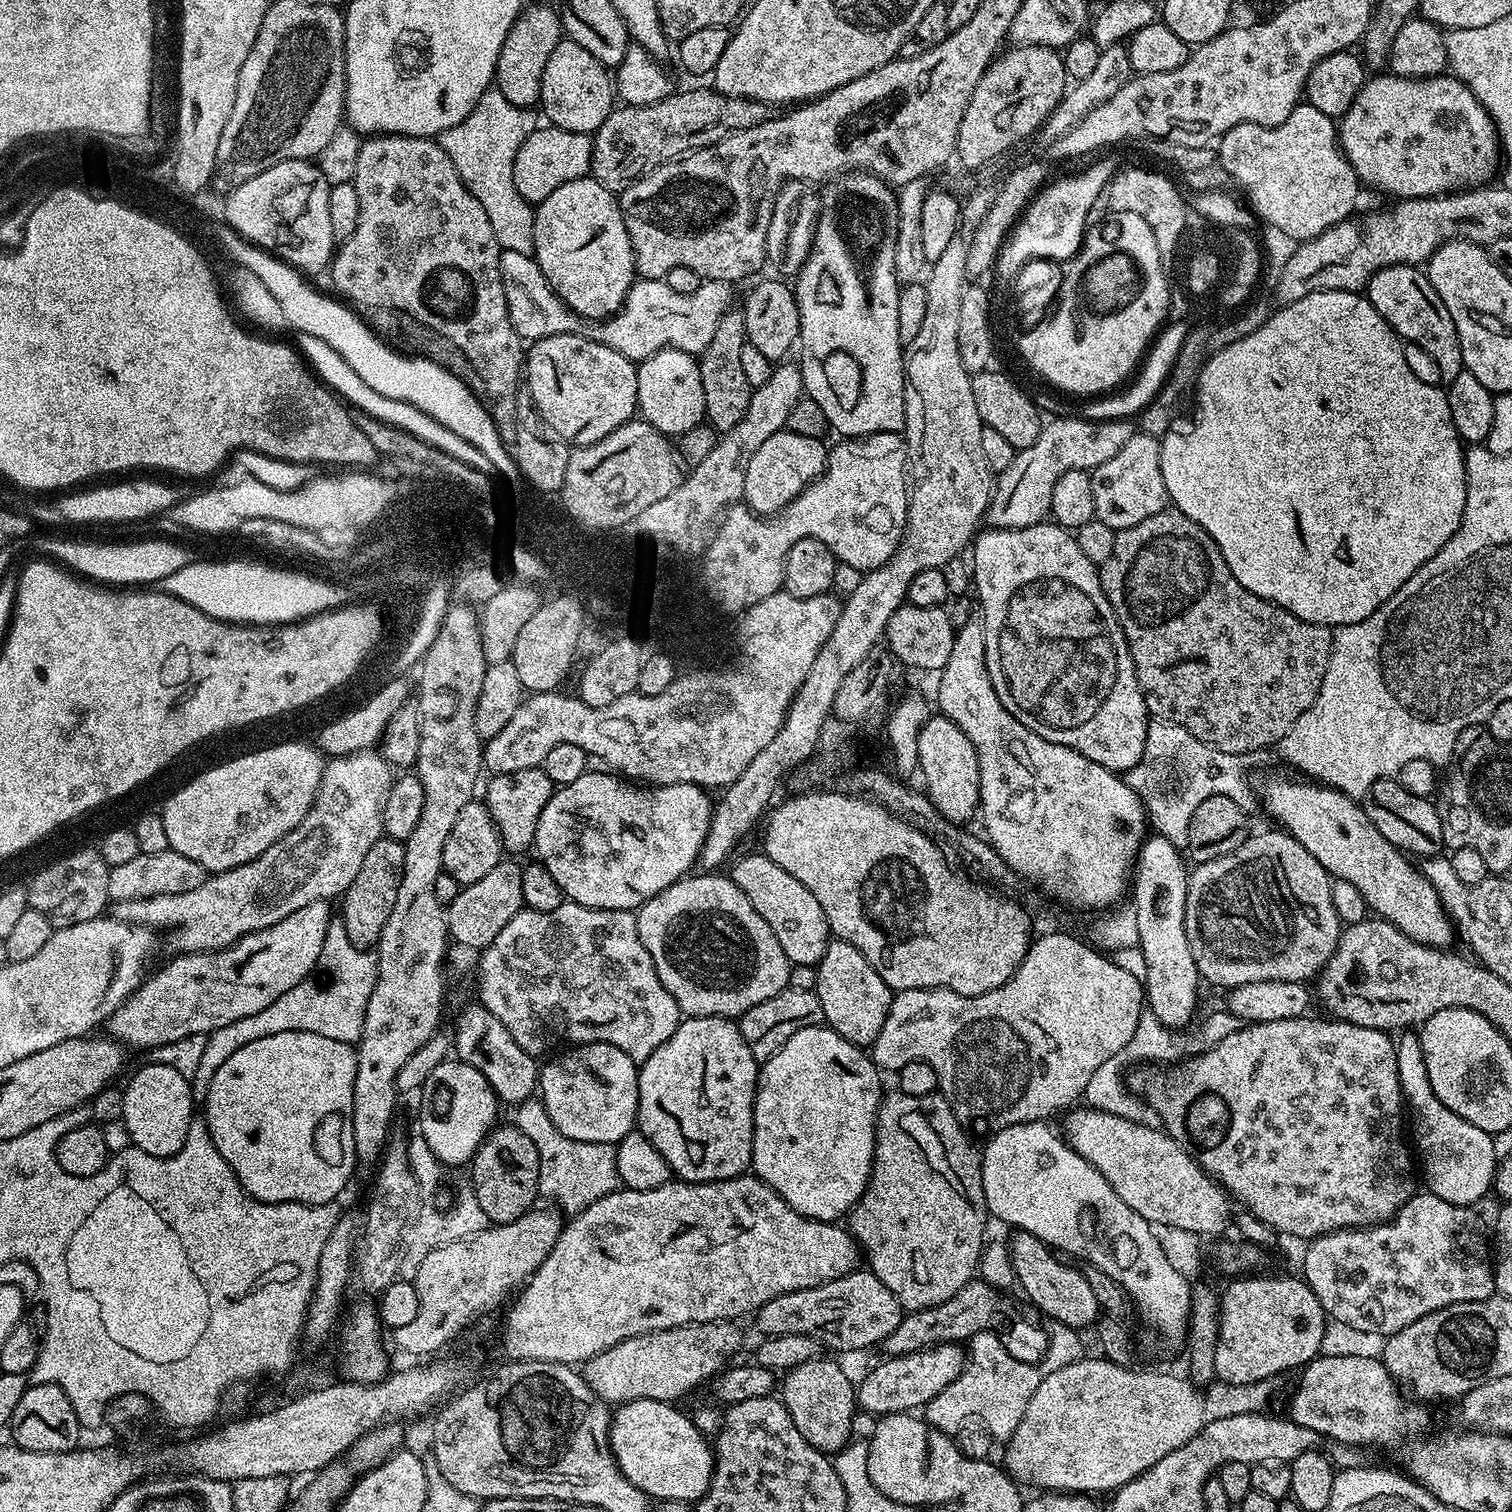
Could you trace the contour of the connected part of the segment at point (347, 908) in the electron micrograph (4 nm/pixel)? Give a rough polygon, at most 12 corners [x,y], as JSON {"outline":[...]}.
{"outline":[[374,842],[344,891],[354,946],[379,945],[398,899],[404,845]]}

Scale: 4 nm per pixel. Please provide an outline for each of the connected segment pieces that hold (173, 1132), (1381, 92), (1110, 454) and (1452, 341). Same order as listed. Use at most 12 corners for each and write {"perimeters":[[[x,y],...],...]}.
{"perimeters":[[[172,1064],[124,1088],[123,1122],[146,1154],[182,1150],[194,1097]],[[1457,76],[1365,79],[1338,139],[1392,198],[1487,185],[1502,160]],[[1131,419],[1045,423],[995,477],[988,528],[1029,528],[1054,482],[1114,458]],[[1379,268],[1366,295],[1401,341],[1465,371],[1454,318],[1427,271]]]}

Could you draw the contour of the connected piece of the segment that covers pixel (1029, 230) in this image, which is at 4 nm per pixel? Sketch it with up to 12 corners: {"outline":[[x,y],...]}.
{"outline":[[1101,155],[1084,174],[1029,201],[996,260],[1008,290],[1032,259],[1066,262],[1122,164]]}

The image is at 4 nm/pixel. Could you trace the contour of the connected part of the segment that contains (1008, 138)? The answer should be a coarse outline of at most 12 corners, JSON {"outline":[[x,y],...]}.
{"outline":[[997,55],[955,159],[980,168],[1035,137],[1069,87],[1063,55]]}

